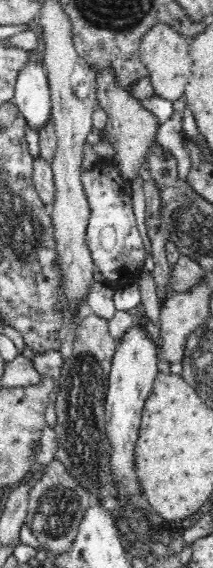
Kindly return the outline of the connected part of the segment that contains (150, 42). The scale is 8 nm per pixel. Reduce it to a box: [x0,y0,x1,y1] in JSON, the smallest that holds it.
[139,22,191,101]

